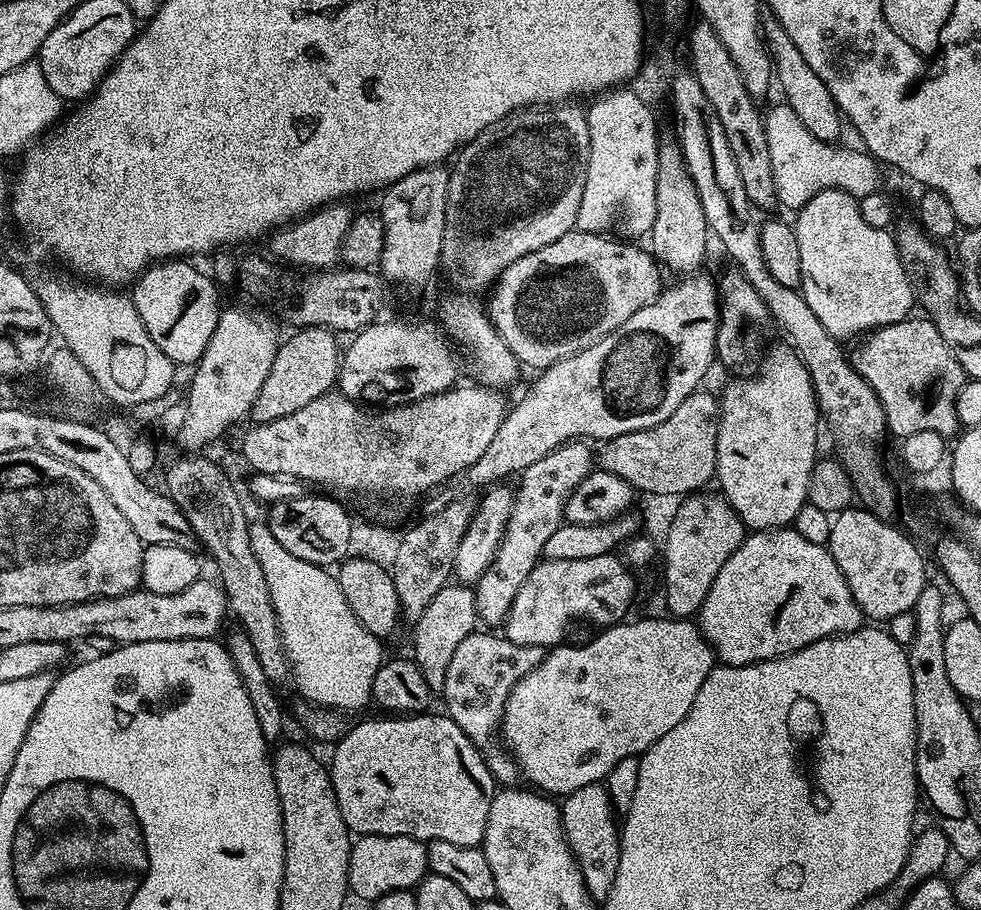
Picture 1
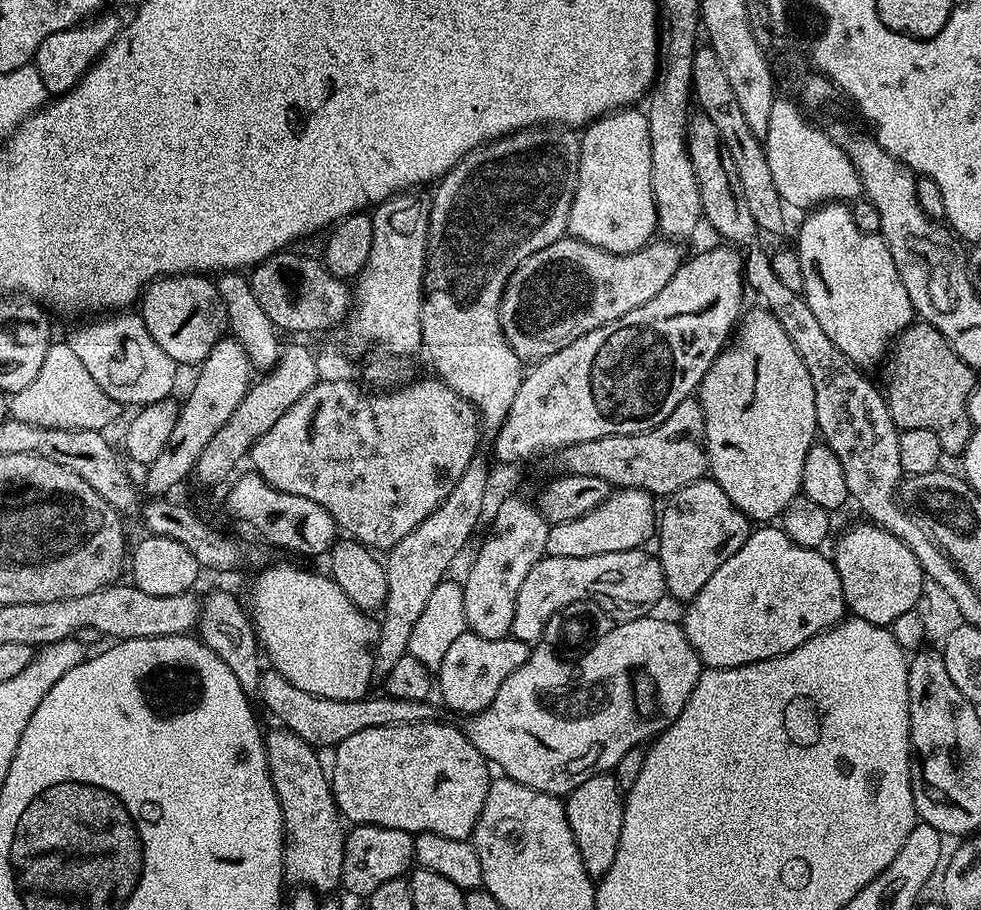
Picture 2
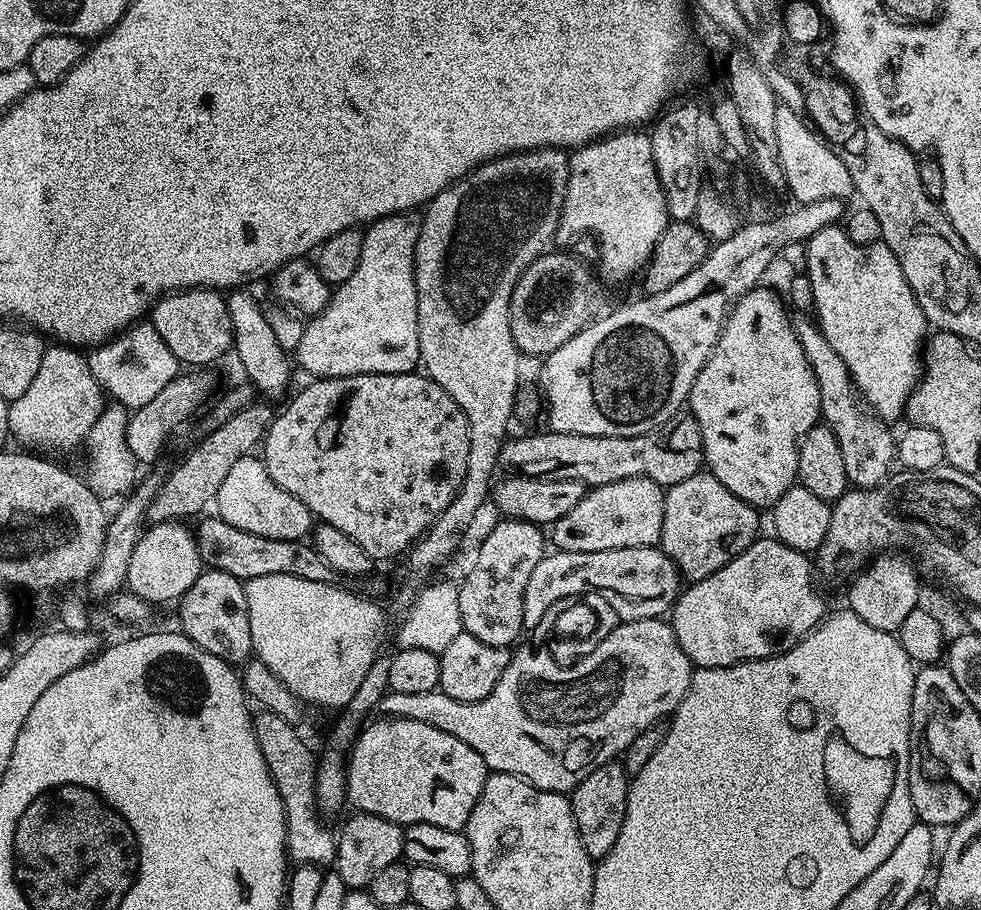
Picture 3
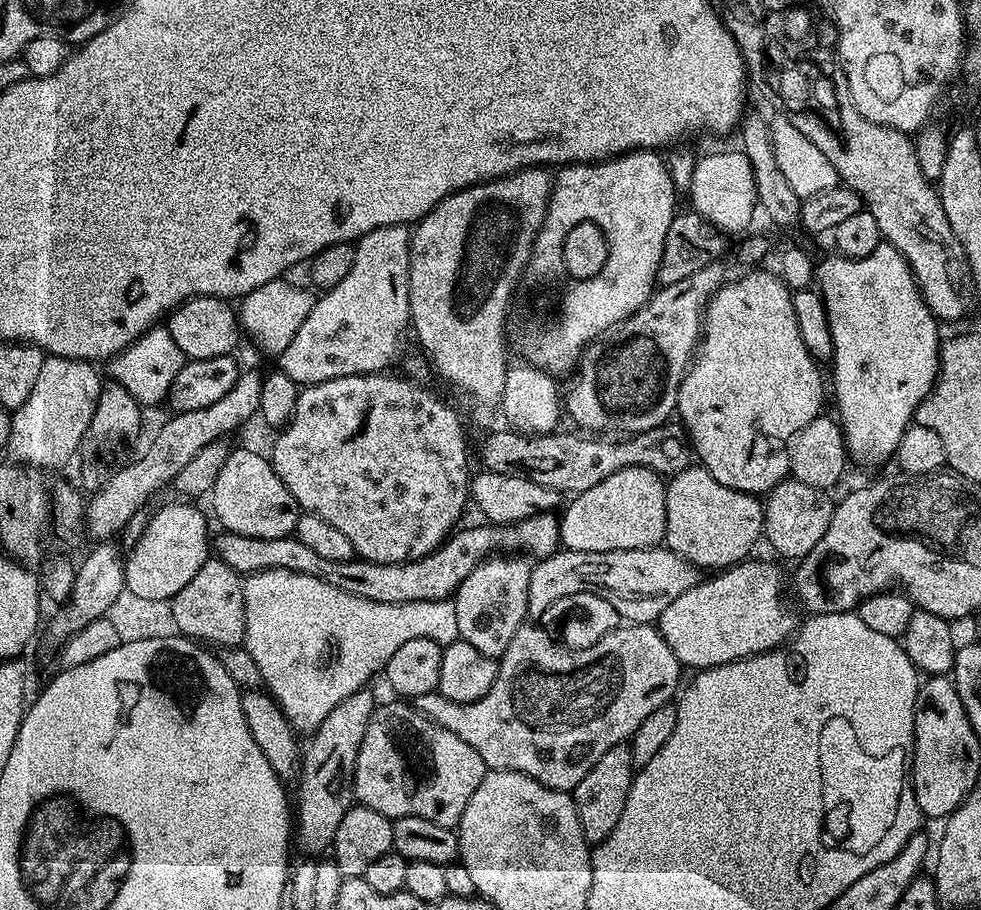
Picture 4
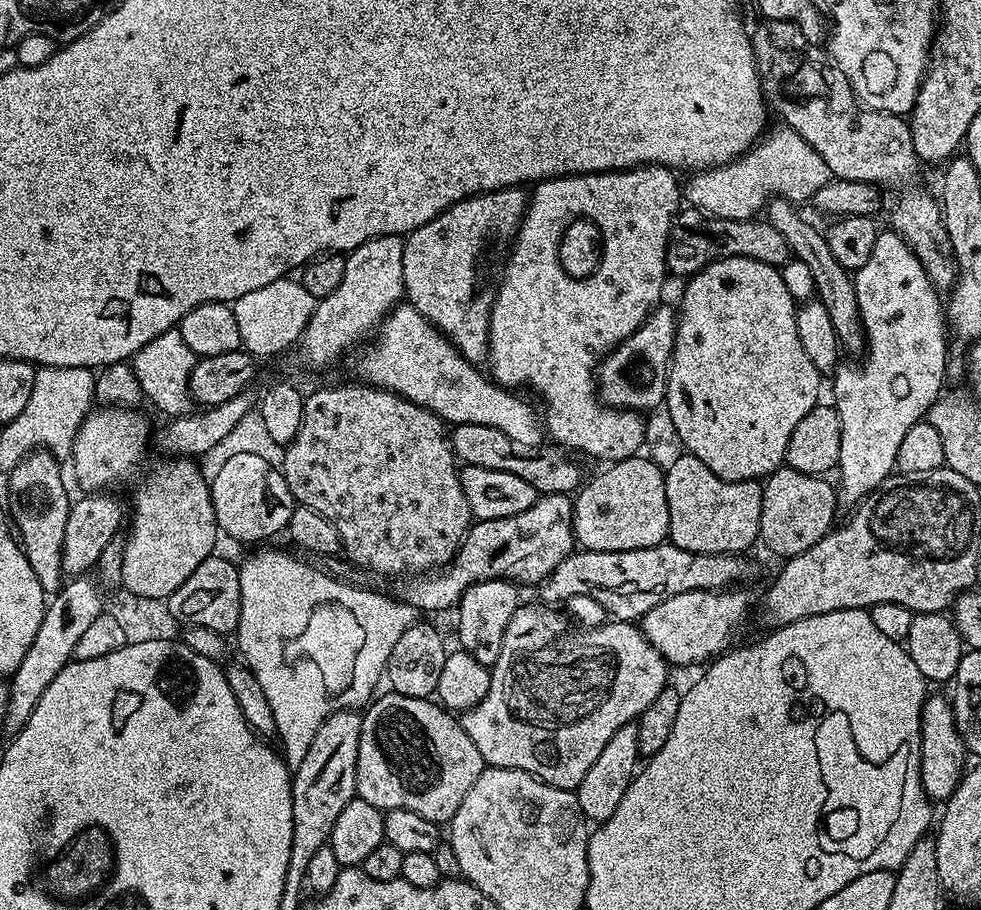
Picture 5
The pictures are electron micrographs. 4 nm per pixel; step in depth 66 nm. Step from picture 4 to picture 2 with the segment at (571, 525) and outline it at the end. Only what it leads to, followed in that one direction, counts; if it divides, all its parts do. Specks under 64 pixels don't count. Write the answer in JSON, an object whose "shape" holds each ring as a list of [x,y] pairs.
{"shape":[[[641,488],[613,491],[590,514],[574,518],[574,522],[553,524],[546,534],[546,553],[558,558],[590,558],[594,554],[610,554],[631,548],[644,548],[658,528],[658,504],[652,493]]]}

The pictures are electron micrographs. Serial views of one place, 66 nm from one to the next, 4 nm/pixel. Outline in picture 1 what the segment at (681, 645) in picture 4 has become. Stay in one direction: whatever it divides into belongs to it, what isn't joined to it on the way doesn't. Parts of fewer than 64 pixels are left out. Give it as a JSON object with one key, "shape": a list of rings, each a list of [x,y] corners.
{"shape":[[[792,526],[745,535],[742,546],[738,546],[738,550],[726,558],[726,566],[718,570],[718,578],[714,578],[710,594],[706,594],[706,602],[702,602],[698,613],[700,633],[708,639],[717,661],[724,666],[746,666],[772,660],[775,656],[789,656],[827,636],[856,632],[865,620],[831,552],[823,544],[802,538]]]}

